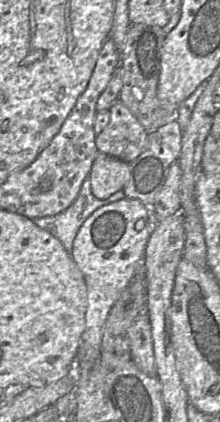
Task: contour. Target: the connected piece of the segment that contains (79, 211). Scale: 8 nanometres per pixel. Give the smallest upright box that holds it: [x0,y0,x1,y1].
[32,177,126,255]

